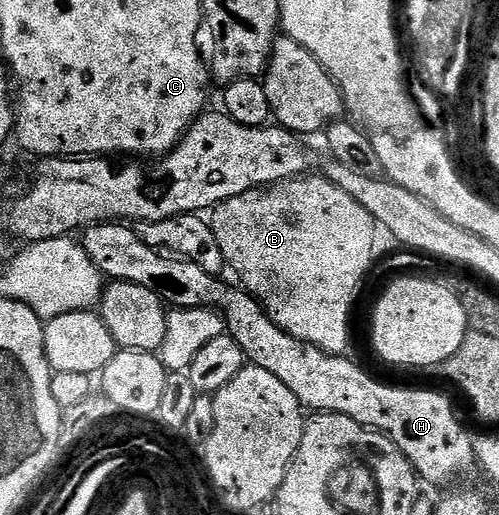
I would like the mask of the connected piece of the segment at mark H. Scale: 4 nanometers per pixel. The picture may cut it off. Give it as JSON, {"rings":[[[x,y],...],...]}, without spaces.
{"rings":[[[104,222],[94,226],[88,226],[82,231],[81,244],[87,250],[87,255],[97,264],[99,271],[108,279],[117,282],[132,282],[141,284],[153,292],[157,292],[163,301],[175,308],[192,310],[198,306],[206,306],[212,310],[218,310],[227,324],[227,333],[241,344],[244,359],[250,365],[265,368],[265,372],[273,372],[293,396],[297,396],[300,406],[311,412],[320,414],[340,414],[349,416],[362,426],[369,426],[372,430],[378,430],[386,434],[397,444],[397,448],[405,455],[415,468],[424,483],[447,482],[458,474],[467,474],[477,466],[477,442],[469,431],[463,427],[461,419],[455,415],[455,406],[443,394],[435,390],[406,390],[403,386],[390,386],[387,382],[378,382],[367,370],[362,370],[355,362],[350,362],[350,357],[341,354],[327,354],[321,348],[311,346],[295,338],[289,332],[285,332],[269,317],[266,310],[260,306],[256,298],[252,298],[246,290],[238,285],[230,286],[222,282],[222,277],[205,272],[195,262],[188,262],[186,258],[172,256],[167,252],[154,250],[149,244],[139,239],[138,233],[130,225]]]}

